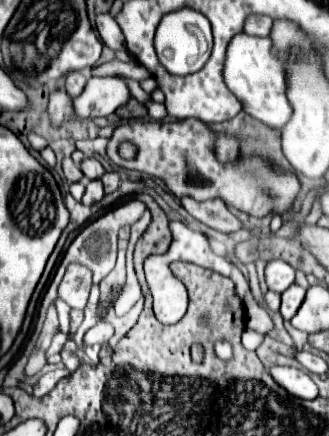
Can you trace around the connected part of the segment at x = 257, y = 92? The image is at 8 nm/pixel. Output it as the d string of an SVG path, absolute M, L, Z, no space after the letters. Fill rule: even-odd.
M248 34L234 36L228 44L228 56L224 66L224 82L234 92L234 96L242 102L242 108L252 118L260 120L272 130L282 130L292 116L292 106L286 98L288 88L288 72L284 62L272 54L270 38L256 38Z

